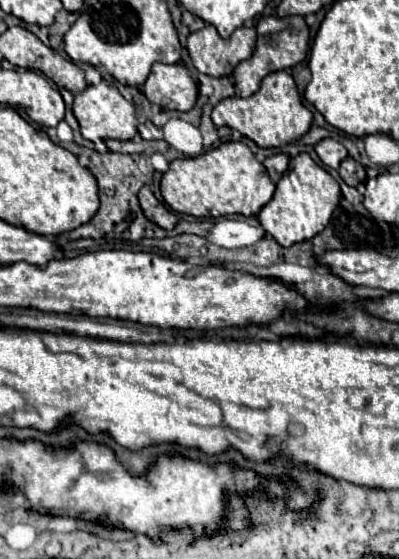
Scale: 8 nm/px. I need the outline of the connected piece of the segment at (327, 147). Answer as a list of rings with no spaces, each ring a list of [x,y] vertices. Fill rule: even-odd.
[[[321,139],[321,141],[315,145],[315,151],[317,151],[319,159],[321,159],[327,167],[333,167],[333,169],[337,169],[339,163],[347,157],[347,149],[345,149],[341,143],[333,141],[333,139]]]

